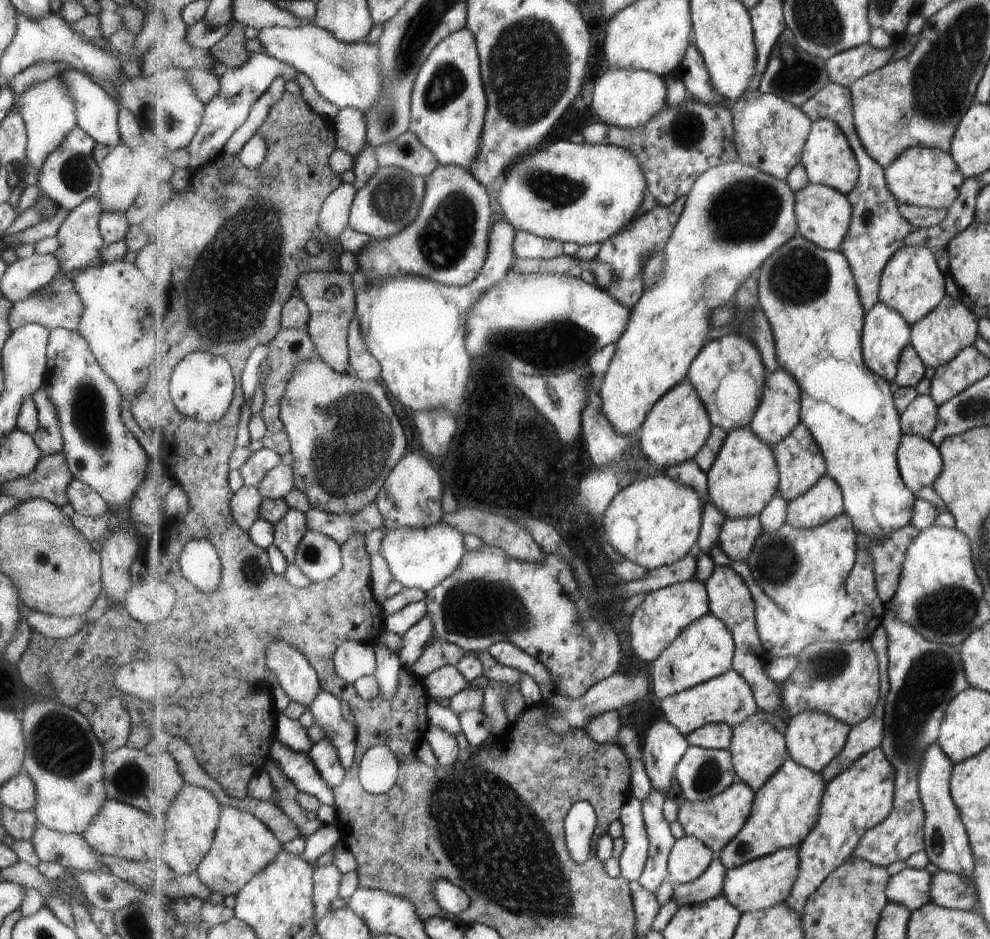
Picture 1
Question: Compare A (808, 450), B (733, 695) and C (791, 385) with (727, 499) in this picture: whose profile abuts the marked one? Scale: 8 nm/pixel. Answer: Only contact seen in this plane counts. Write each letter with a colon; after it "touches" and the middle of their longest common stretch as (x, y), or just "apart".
A: touches (777, 467)
B: apart
C: touches (759, 437)

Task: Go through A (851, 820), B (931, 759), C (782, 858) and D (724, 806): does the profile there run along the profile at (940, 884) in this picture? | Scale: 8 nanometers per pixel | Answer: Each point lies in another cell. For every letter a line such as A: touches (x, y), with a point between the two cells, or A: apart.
A: apart
B: touches (956, 875)
C: apart
D: apart

